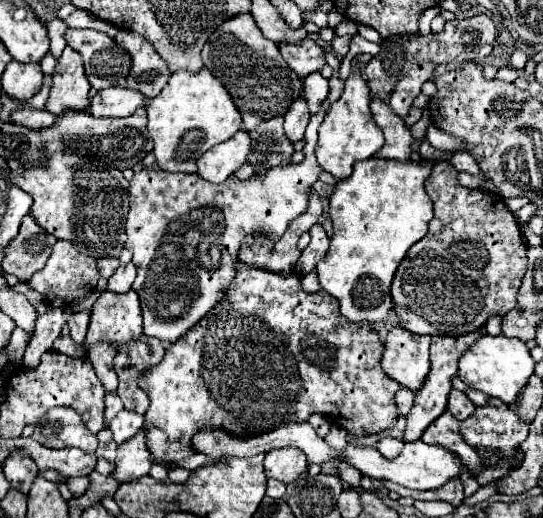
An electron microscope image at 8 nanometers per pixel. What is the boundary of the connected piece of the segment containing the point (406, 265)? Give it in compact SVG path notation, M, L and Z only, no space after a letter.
M447 162L435 164L425 188L433 200L435 216L429 222L427 236L413 244L413 250L405 254L405 262L397 268L391 286L393 312L399 316L401 326L413 334L461 336L475 332L489 316L505 316L517 302L517 290L527 270L527 248L519 236L519 224L501 196L457 184L457 170Z

